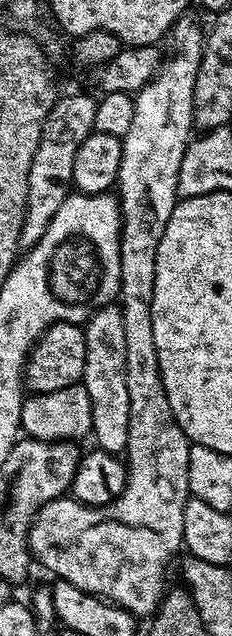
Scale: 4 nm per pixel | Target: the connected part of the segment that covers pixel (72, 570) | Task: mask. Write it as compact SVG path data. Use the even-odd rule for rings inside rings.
M182 16L169 31L168 42L173 55L170 58L168 55L162 61L157 75L137 91L133 99L135 116L131 119L131 129L127 136L121 139L121 163L115 187L116 197L121 204L119 305L123 316L123 337L127 343L127 400L131 400L125 487L120 496L106 506L85 506L72 496L51 500L37 513L29 529L29 553L36 565L38 562L46 566L54 574L54 579L75 584L75 588L94 594L97 598L104 598L141 620L156 614L157 605L165 596L165 569L173 557L178 557L177 549L180 551L185 541L183 508L191 497L187 484L191 443L183 428L179 428L163 388L159 352L155 352L155 331L151 325L151 300L155 296L155 256L159 252L159 240L163 240L167 220L171 220L171 212L179 201L179 164L183 164L183 152L188 148L195 130L193 97L195 76L201 63L203 26L201 30L199 23L192 22L189 16Z

